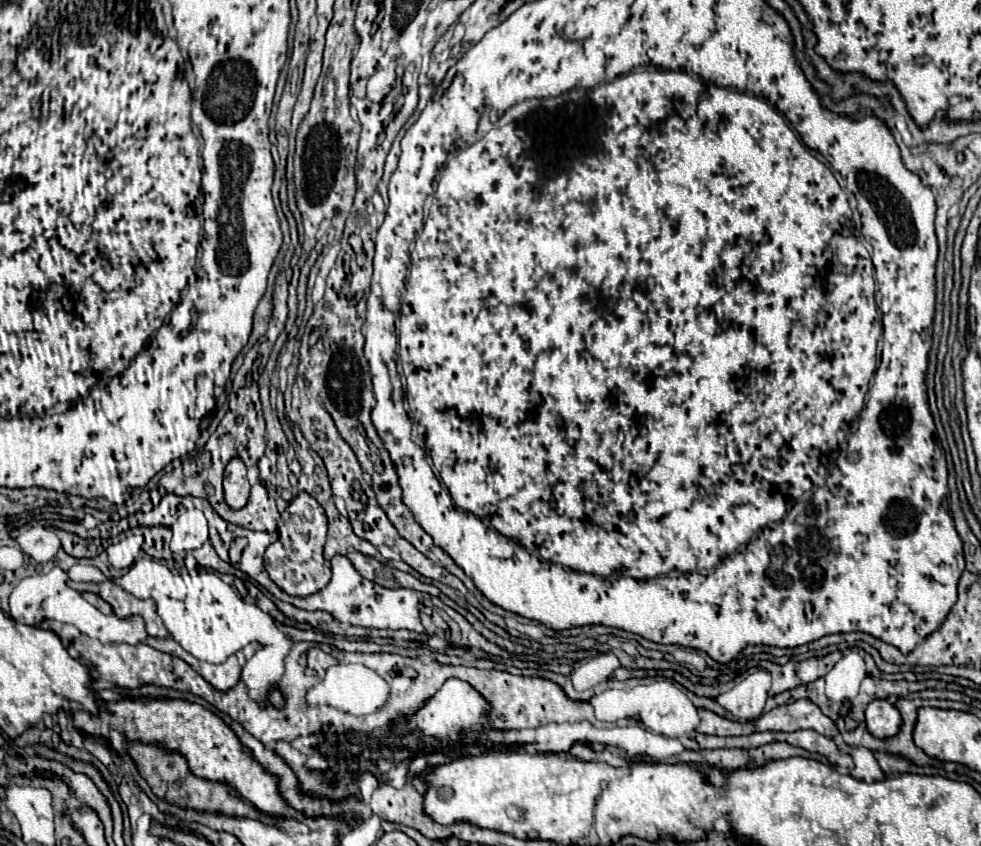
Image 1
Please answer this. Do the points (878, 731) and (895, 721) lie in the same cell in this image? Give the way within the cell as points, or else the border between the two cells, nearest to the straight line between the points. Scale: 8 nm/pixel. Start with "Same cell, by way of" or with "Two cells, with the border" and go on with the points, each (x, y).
Same cell, by way of (886, 729)

